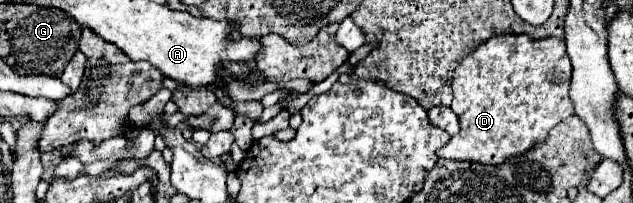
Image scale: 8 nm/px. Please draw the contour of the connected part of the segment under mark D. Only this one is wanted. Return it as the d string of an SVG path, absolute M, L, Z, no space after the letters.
M495 35L473 49L453 71L453 103L451 109L459 117L461 131L437 151L437 157L477 163L503 163L507 157L525 153L533 143L539 143L547 133L573 115L569 99L571 61L561 39L531 39L529 35Z

